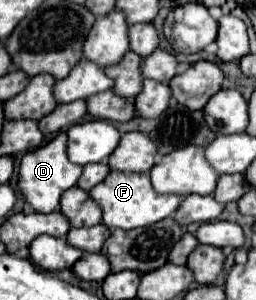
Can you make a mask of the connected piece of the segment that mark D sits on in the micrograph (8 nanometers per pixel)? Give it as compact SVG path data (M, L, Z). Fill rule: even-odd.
M60 132L48 144L40 146L38 150L28 152L20 162L20 182L18 182L18 186L20 186L20 192L24 194L26 202L30 202L36 212L54 212L54 210L58 210L62 192L76 186L80 176L82 176L82 166L68 160L66 144L68 144L68 136L66 136L66 132Z

